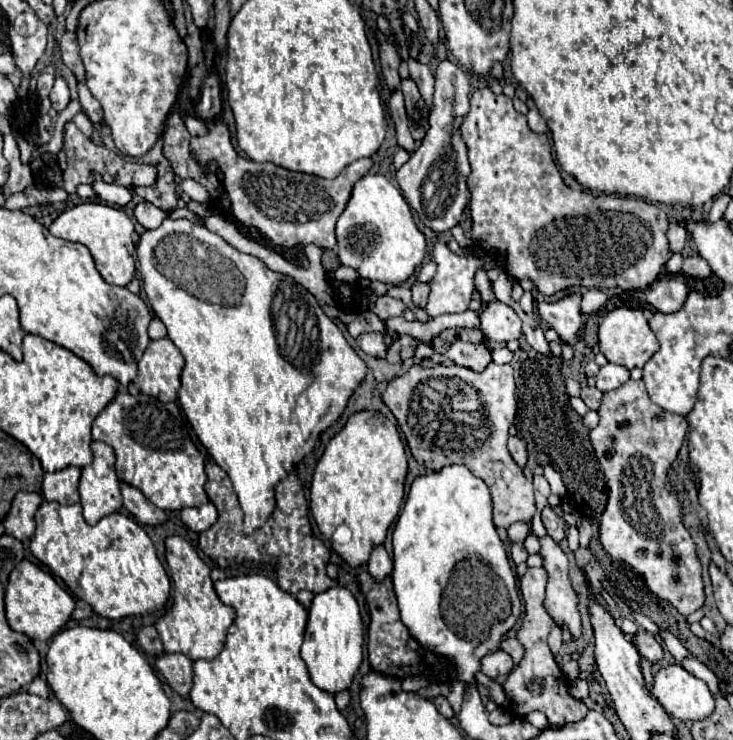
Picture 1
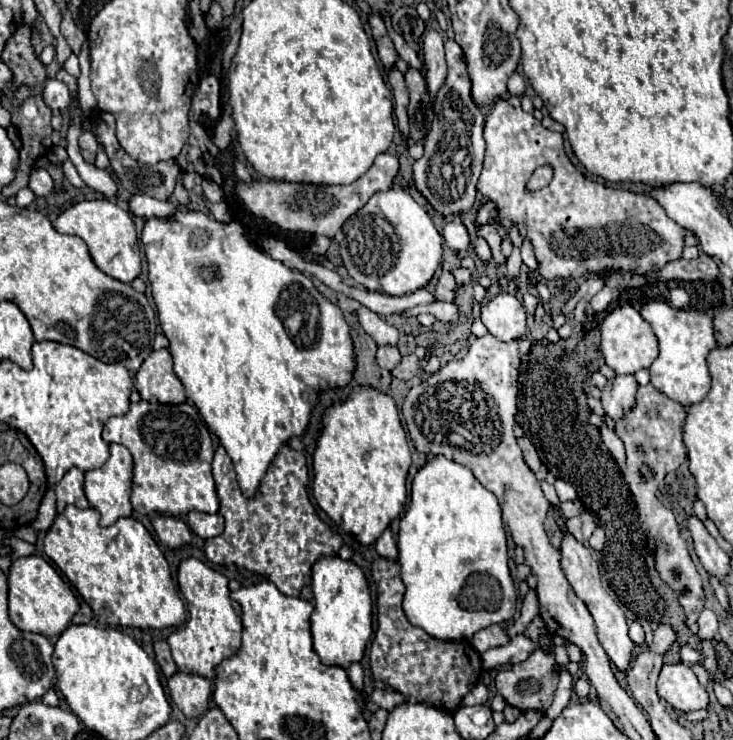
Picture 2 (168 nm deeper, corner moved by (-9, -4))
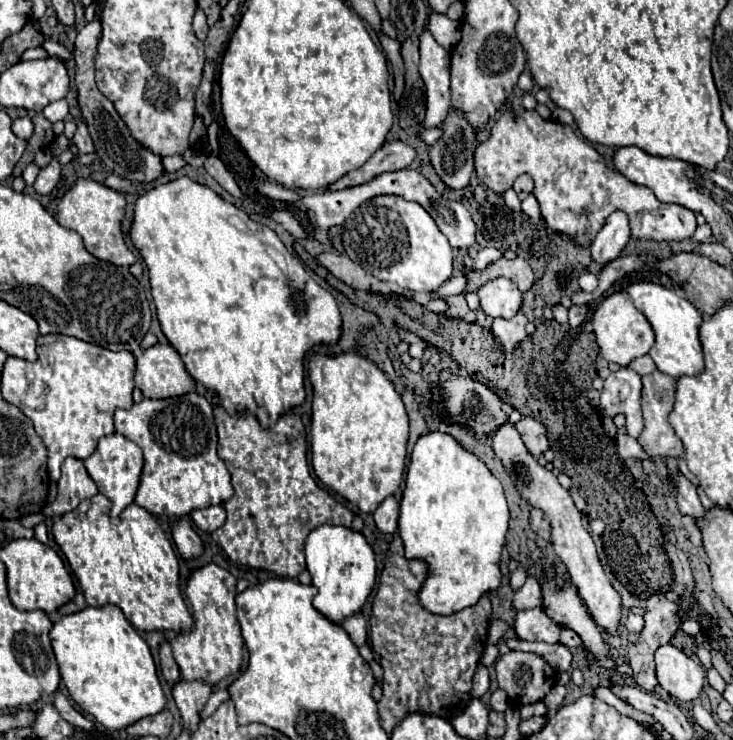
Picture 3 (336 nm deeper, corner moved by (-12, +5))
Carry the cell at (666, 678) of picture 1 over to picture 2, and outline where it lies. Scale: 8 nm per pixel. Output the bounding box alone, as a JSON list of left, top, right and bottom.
[657,662,709,712]

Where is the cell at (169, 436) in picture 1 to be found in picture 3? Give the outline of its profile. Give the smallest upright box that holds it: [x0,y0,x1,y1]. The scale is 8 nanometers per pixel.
[114,391,234,517]

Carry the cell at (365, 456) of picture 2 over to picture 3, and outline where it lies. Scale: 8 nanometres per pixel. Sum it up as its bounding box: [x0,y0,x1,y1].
[308,351,408,513]

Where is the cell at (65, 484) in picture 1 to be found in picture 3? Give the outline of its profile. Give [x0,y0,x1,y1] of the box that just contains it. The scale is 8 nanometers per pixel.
[44,457,98,517]

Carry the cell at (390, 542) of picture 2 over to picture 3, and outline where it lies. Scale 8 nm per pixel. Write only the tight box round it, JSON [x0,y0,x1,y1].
[374,495,400,533]

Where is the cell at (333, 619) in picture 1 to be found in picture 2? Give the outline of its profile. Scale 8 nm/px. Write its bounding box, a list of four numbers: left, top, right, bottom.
[311,556,373,670]

